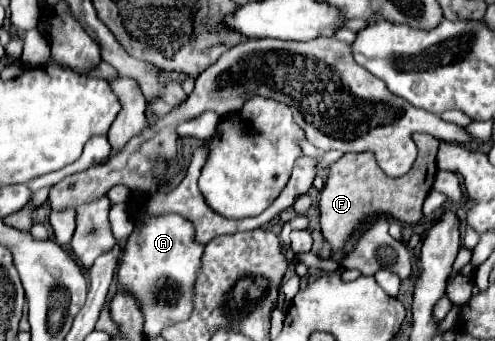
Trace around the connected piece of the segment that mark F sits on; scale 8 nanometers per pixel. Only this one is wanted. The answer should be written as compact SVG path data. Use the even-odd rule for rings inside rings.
M413 134L413 142L417 144L417 160L405 178L389 178L381 172L375 162L373 152L361 154L343 154L331 168L325 182L325 188L319 198L319 224L323 238L339 250L343 242L353 234L353 228L373 214L391 214L393 218L405 224L417 224L421 220L421 204L431 190L435 176L435 154L439 142L429 134Z

